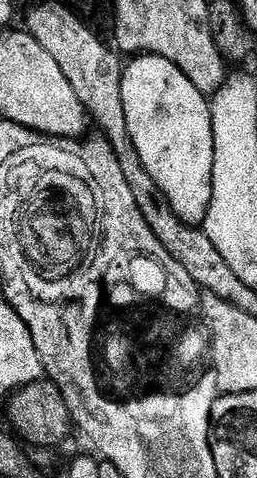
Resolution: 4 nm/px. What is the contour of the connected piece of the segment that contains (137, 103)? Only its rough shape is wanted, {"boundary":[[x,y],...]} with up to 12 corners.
{"boundary":[[170,59],[124,66],[130,145],[199,226],[214,175],[209,98]]}

